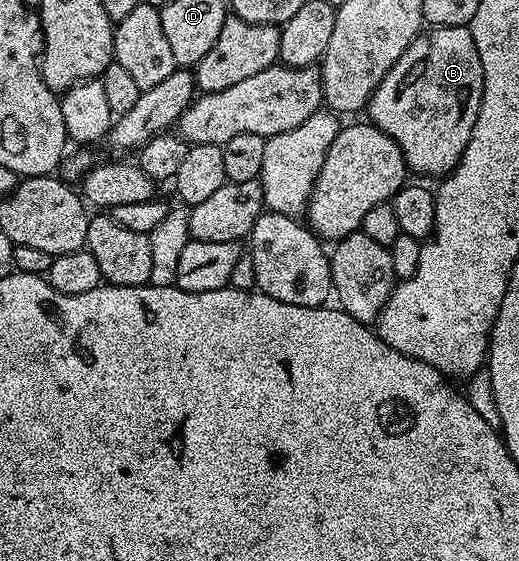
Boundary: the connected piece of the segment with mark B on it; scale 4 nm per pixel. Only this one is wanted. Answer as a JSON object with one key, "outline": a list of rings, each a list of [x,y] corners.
{"outline":[[[432,27],[420,34],[407,47],[405,54],[401,54],[401,58],[393,62],[389,74],[385,74],[385,78],[367,101],[365,112],[366,115],[371,115],[368,116],[370,123],[376,124],[386,136],[397,142],[412,173],[420,172],[423,176],[442,178],[448,172],[455,171],[461,154],[465,154],[465,146],[469,146],[473,122],[477,122],[482,97],[481,58],[477,54],[477,46],[471,37],[470,27]]]}

